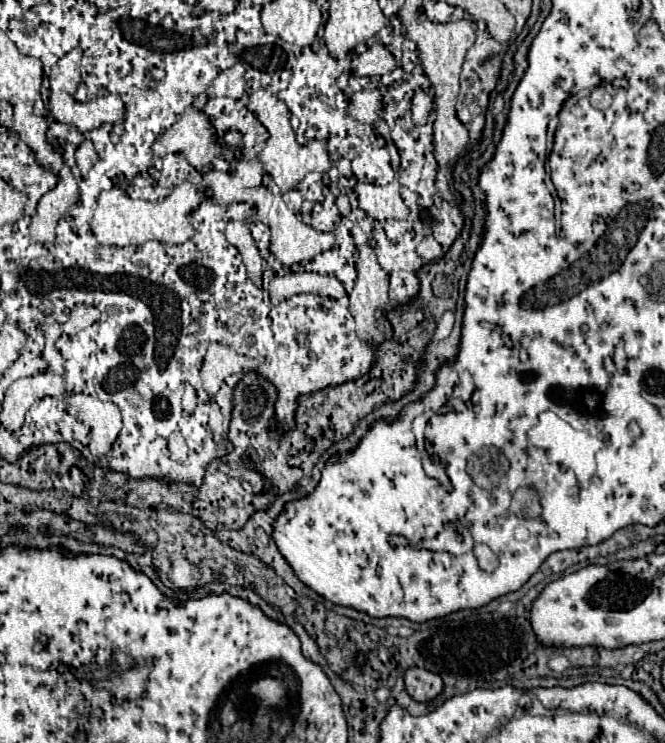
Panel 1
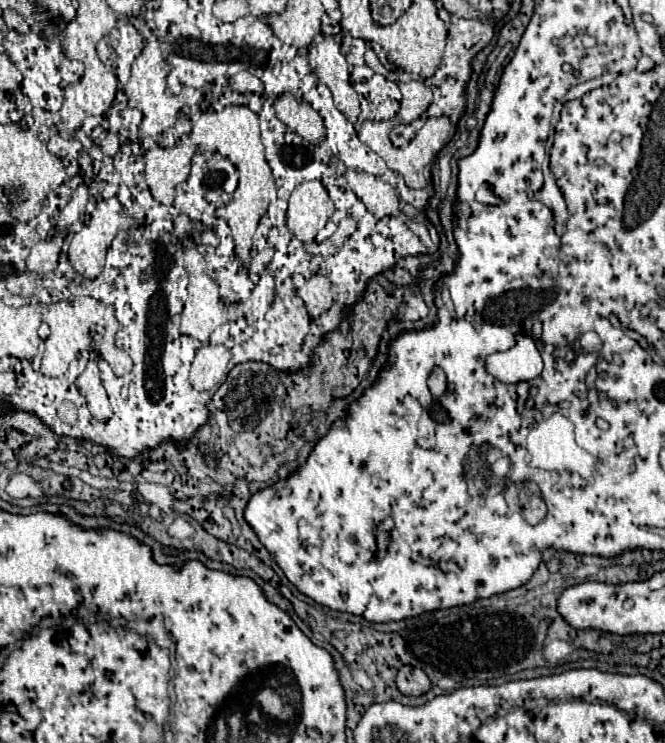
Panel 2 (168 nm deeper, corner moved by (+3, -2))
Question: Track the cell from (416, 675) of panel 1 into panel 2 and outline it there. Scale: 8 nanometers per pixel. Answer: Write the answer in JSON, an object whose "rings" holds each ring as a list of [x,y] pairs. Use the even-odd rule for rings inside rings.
{"rings":[[[402,666],[396,676],[396,686],[406,696],[422,696],[430,690],[430,678],[414,666]]]}

